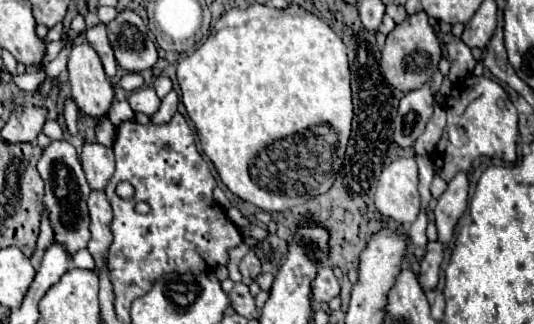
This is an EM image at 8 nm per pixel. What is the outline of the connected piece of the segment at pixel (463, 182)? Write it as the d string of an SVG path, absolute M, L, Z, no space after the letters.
M460 170L448 182L448 190L438 198L436 206L436 228L438 228L438 240L442 244L450 242L454 226L464 214L466 204L468 204L468 174Z

